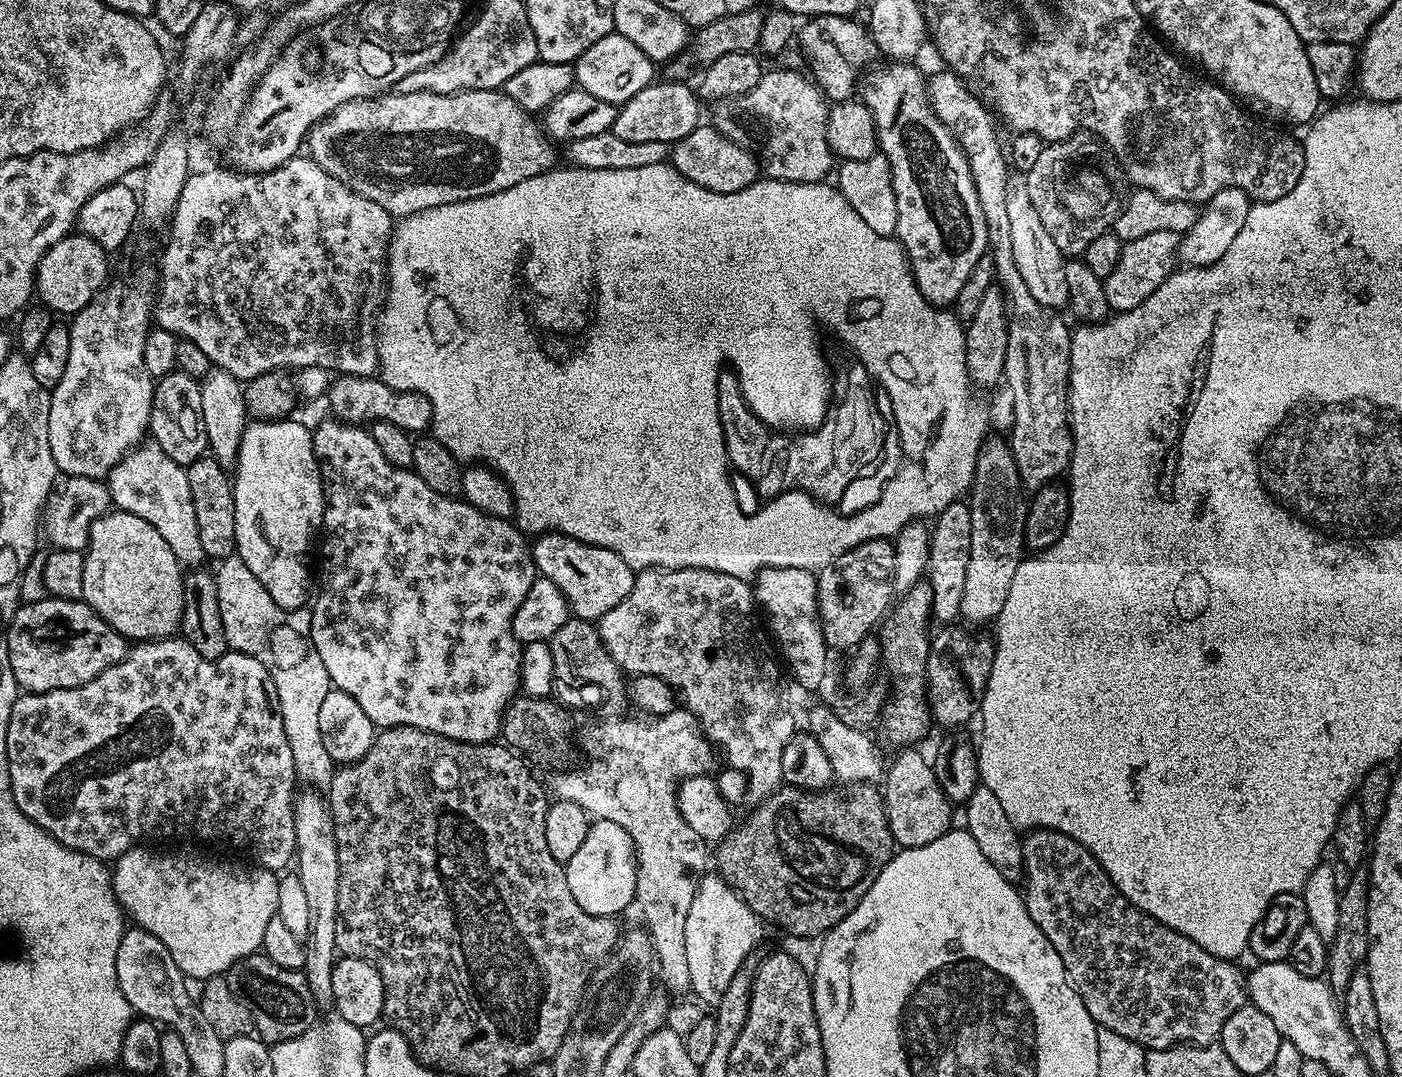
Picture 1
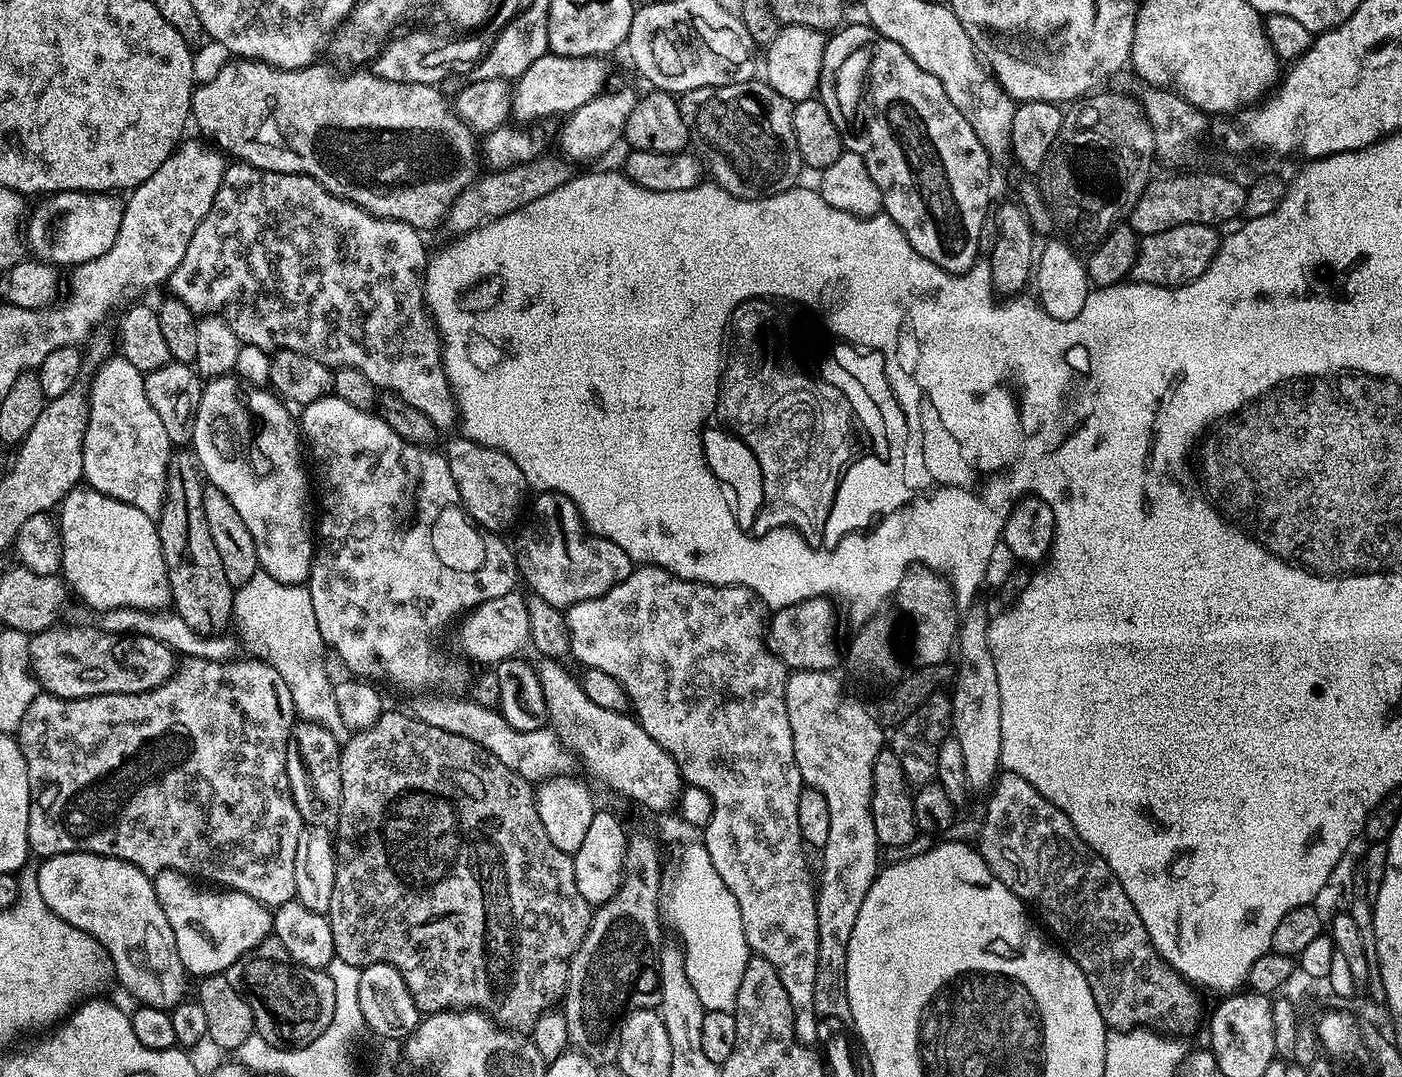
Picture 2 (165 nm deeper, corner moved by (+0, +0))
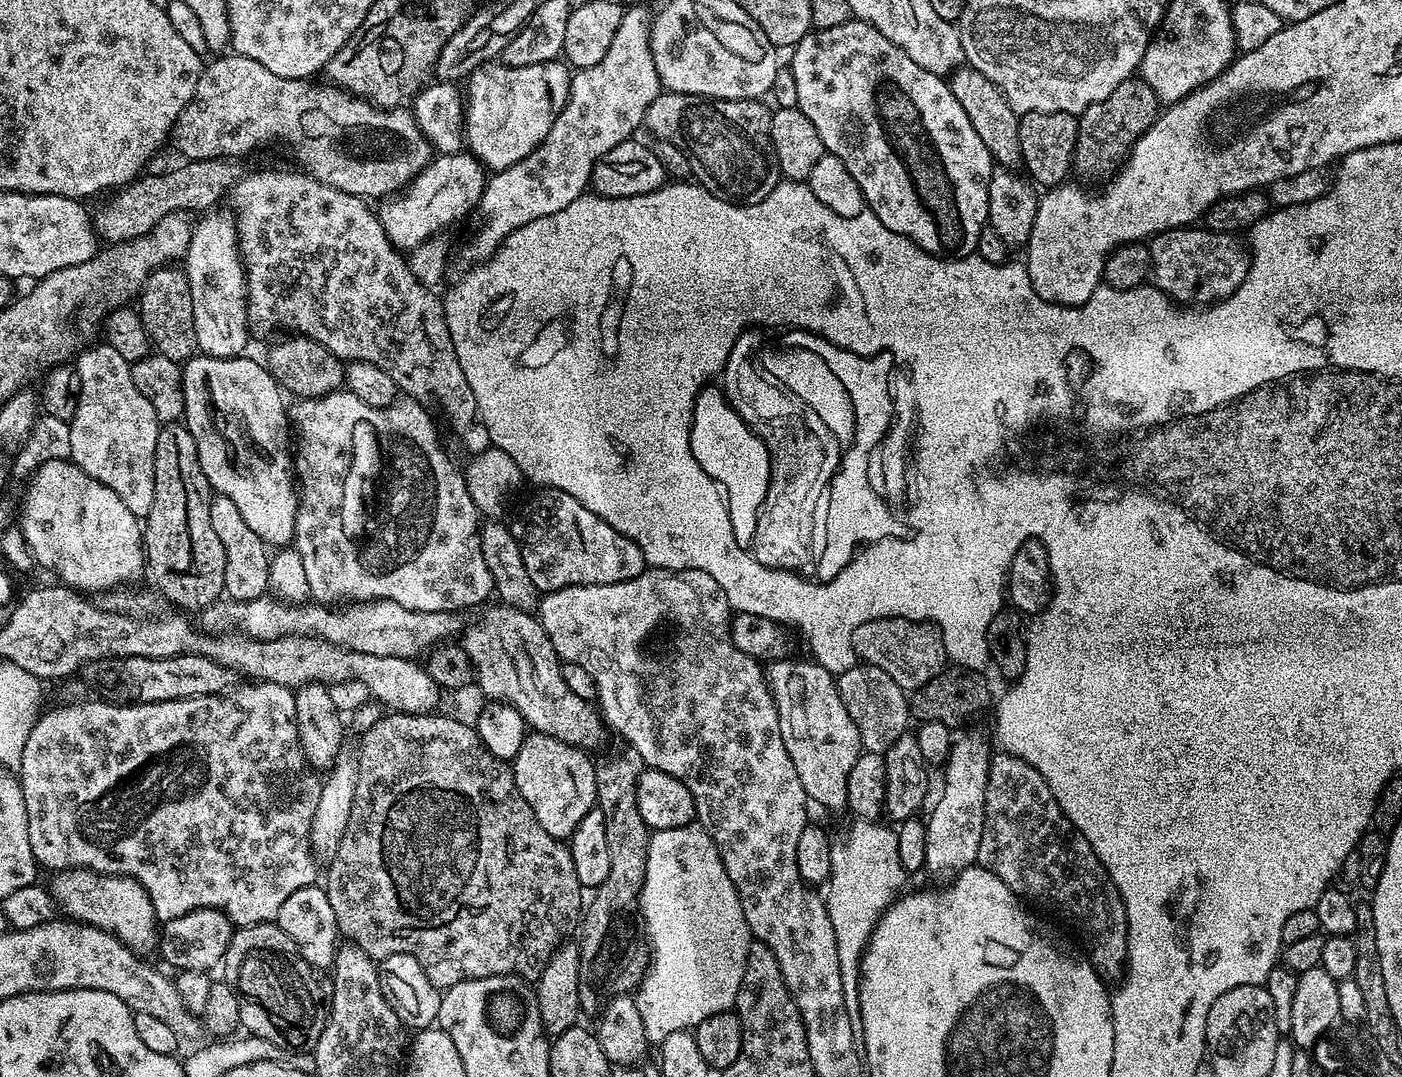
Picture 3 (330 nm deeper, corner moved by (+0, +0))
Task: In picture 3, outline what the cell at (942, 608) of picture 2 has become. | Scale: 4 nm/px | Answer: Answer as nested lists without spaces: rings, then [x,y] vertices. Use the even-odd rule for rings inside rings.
[[[901,616],[871,620],[858,626],[852,645],[857,661],[886,670],[886,674],[890,674],[890,678],[894,678],[894,682],[909,694],[926,685],[946,667],[944,639],[939,628],[919,620],[907,620]]]

